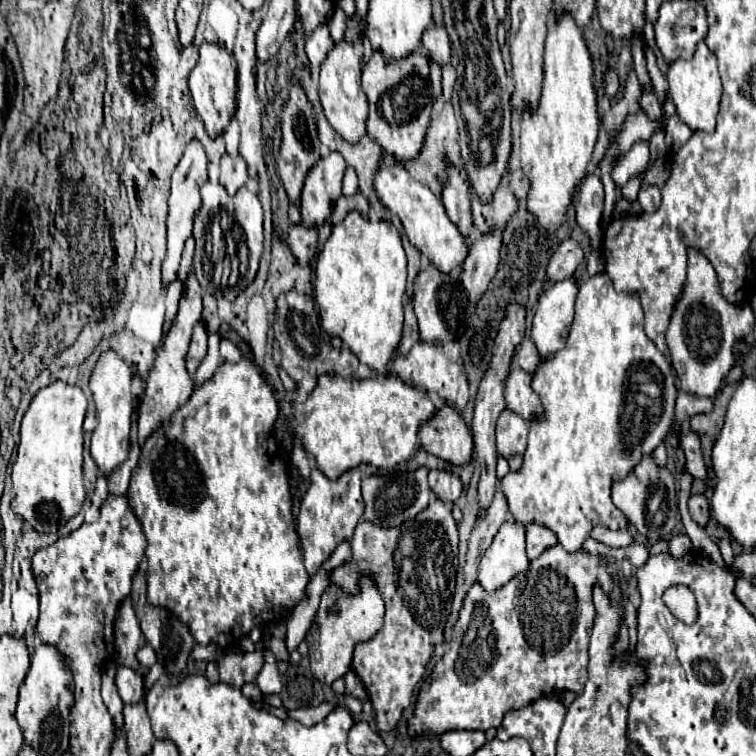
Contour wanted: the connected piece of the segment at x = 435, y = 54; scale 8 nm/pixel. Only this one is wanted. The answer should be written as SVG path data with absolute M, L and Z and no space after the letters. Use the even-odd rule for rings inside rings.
M432 26L422 36L422 50L438 64L450 62L450 40L444 26Z

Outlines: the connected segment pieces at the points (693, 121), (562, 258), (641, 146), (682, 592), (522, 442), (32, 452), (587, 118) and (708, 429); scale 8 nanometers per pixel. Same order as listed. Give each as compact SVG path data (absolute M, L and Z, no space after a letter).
M704 42L698 44L694 58L690 58L690 60L678 58L670 64L668 82L670 82L672 100L676 104L680 120L686 122L688 126L692 126L692 130L714 132L718 104L720 104L720 96L722 96L722 84L720 84L720 74L718 74L718 66L716 66L716 56L708 50L708 46Z
M564 240L558 248L558 252L550 258L550 266L548 266L548 278L552 282L558 282L558 280L566 280L570 278L578 264L584 260L584 252L580 248L580 244L576 240Z
M636 142L622 158L620 162L614 166L612 170L612 180L618 188L622 188L632 176L636 176L638 172L646 172L650 164L650 150L648 150L648 142Z
M684 585L668 588L662 597L669 610L684 623L692 625L697 619L697 603L691 590Z
M506 408L500 414L498 428L496 428L498 454L504 458L510 458L514 454L522 454L522 450L526 450L528 428L530 428L528 420L524 420L520 414Z
M60 380L38 390L28 412L24 414L18 456L12 468L12 510L30 522L38 532L58 532L58 528L62 528L80 512L86 500L86 488L82 480L84 414L84 392L78 386L70 386Z
M564 14L562 20L548 26L540 106L534 114L528 110L522 114L520 132L522 172L530 180L528 212L552 236L566 222L574 192L588 174L598 130L600 118L596 112L592 56L574 18Z
M726 384L714 398L714 408L708 414L696 414L692 416L692 430L698 434L710 434L710 436L718 436L722 430L722 422L728 410L728 402L730 402L734 394L734 386Z

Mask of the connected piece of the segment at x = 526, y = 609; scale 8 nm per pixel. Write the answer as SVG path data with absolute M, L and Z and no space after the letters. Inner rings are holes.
M554 544L532 560L528 570L512 578L500 590L488 594L480 584L470 586L452 632L450 648L432 668L418 692L416 708L406 728L408 736L418 738L426 734L440 736L450 730L498 728L506 712L526 708L546 694L562 694L566 690L580 694L588 680L588 638L596 618L592 588L596 584L604 590L612 590L614 584L602 556L588 554L586 550L570 554Z

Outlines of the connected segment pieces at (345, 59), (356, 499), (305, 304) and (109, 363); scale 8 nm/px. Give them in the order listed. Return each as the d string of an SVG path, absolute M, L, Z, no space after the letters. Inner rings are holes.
M338 42L328 54L326 62L320 70L320 102L330 126L350 144L358 142L366 134L366 118L368 118L368 98L360 84L360 60L354 52L354 46L348 42Z
M318 468L312 470L310 476L310 488L302 498L300 514L298 514L298 534L304 548L304 564L310 576L314 576L322 562L334 552L334 548L352 538L356 524L360 522L364 512L364 502L360 494L360 472L358 468L352 468L344 472L336 480L328 480Z
M282 294L276 298L276 318L274 318L274 336L282 350L280 366L288 372L288 376L296 382L298 390L310 394L314 390L318 378L326 372L334 372L344 378L352 378L358 368L358 358L354 354L332 348L328 342L328 334L320 326L320 318L314 306L314 300L302 294ZM298 298L298 300L296 300Z
M108 350L100 356L90 378L90 390L96 402L98 420L98 426L92 432L90 440L90 456L106 480L130 454L130 416L132 416L130 382L132 370L126 366L126 362L122 362L122 358L118 358L118 354L114 354L114 350Z

